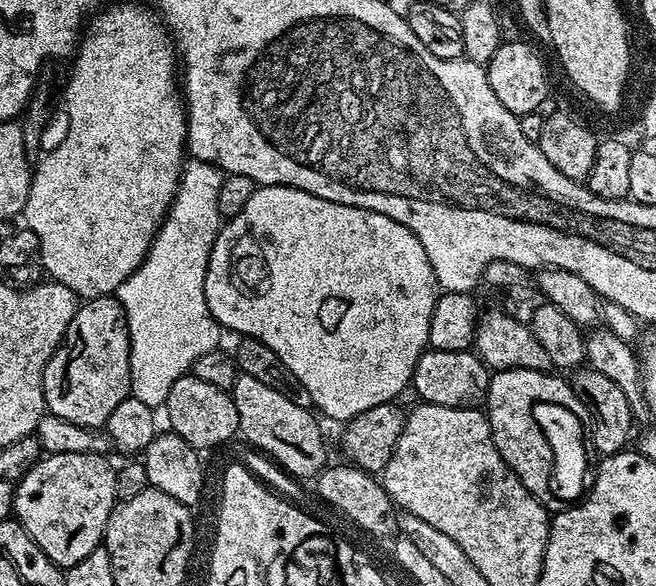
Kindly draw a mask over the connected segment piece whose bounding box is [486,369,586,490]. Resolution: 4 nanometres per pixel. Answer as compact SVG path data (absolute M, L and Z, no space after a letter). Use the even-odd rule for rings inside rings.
M506 369L504 371L493 371L488 381L488 398L486 401L486 415L488 425L492 431L492 441L494 446L498 446L498 454L518 474L522 486L526 490L534 490L534 476L542 474L542 470L536 470L536 464L542 460L540 454L554 454L558 448L544 448L546 452L540 452L544 440L556 436L556 422L542 422L538 416L544 412L540 408L534 410L534 418L530 416L530 402L536 398L544 400L556 400L566 406L572 406L574 410L586 410L582 402L574 394L571 383L564 380L560 374L553 374L551 371L539 372L536 369ZM556 375L556 376L552 376Z

